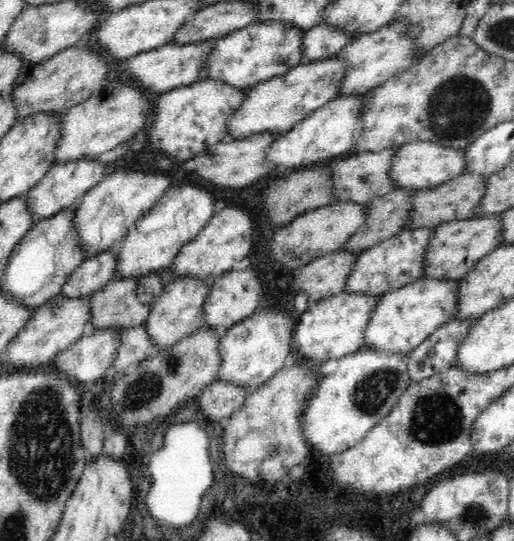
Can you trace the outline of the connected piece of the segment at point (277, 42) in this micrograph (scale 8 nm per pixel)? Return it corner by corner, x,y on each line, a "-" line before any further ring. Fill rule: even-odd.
280,20
251,23
213,41
213,48
202,70
203,75
205,78
219,80
234,88
252,88
270,78
287,74
288,70
303,62
301,50
303,35
304,31
300,28
287,25

